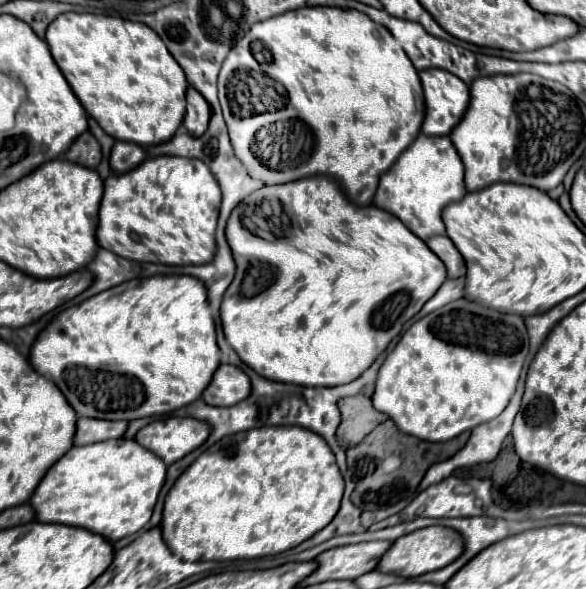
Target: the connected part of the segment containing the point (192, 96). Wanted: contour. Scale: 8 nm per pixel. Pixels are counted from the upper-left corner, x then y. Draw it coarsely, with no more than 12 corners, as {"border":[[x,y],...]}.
{"border":[[188,87],[184,127],[192,137],[208,129],[210,105]]}

